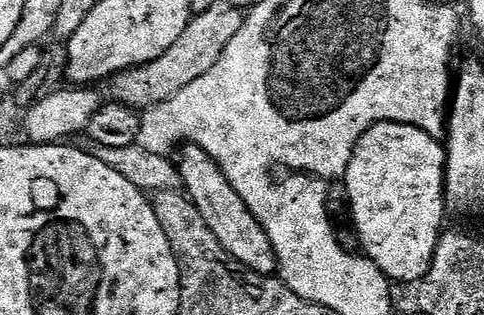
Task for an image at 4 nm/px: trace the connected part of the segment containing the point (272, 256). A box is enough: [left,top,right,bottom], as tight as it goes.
[180,145,279,276]

